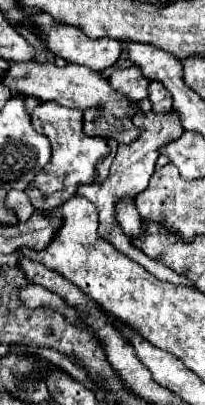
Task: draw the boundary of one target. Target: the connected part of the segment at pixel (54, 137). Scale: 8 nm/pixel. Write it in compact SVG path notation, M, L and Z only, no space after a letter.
M41 101L33 113L33 127L45 133L51 141L51 161L35 175L35 181L27 187L27 195L35 209L55 209L67 199L77 195L77 183L91 183L95 179L97 159L109 153L109 145L103 137L87 137L83 133L83 113L79 109L67 109L63 105Z

